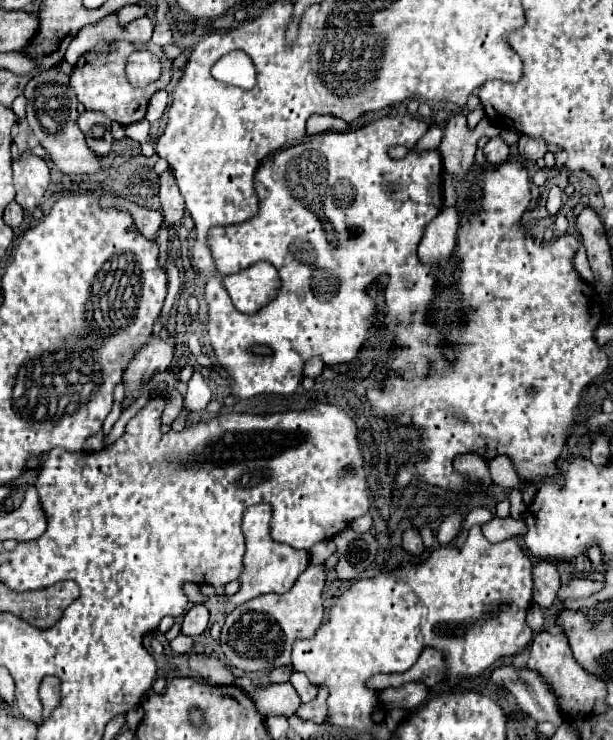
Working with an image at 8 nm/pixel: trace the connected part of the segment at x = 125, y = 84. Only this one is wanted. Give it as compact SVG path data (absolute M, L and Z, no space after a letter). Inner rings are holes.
M115 41L113 45L95 45L95 49L89 49L87 53L83 53L71 73L71 87L77 93L77 99L85 105L87 111L101 111L105 113L111 121L117 121L119 125L131 125L137 123L145 117L147 113L147 103L151 99L151 95L159 89L165 89L172 78L171 66L173 59L167 59L163 53L161 45L155 43L141 43L141 47L147 47L149 51L157 53L162 64L162 74L159 81L155 81L155 85L149 85L145 89L133 89L125 77L125 63L127 57L137 49L137 45L127 43L127 41Z

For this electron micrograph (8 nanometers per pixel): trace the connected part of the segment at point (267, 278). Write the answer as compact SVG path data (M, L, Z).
M255 263L251 271L241 271L237 275L225 277L225 289L229 291L233 305L241 313L257 313L275 293L279 291L277 269L269 263Z

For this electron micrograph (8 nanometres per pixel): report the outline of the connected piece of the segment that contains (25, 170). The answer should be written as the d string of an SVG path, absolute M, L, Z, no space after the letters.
M29 151L19 155L19 159L13 161L13 183L17 189L15 201L27 211L35 211L49 185L47 163Z

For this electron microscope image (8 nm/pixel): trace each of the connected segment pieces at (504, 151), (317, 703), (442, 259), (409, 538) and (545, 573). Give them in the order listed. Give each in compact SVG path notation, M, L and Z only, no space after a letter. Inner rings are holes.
M493 137L483 147L483 153L489 165L501 165L509 157L509 145L501 137Z
M319 689L317 697L309 703L303 703L299 709L297 709L297 715L301 719L311 719L315 723L323 723L327 719L327 691L325 689Z
M445 207L425 229L419 243L419 257L423 263L445 265L455 249L455 235L459 227L459 215L455 207Z
M407 529L403 533L403 549L411 555L421 555L425 551L425 547L421 543L421 535L415 529Z
M539 561L533 567L533 601L539 607L547 609L555 603L559 585L561 585L559 571L551 561Z

